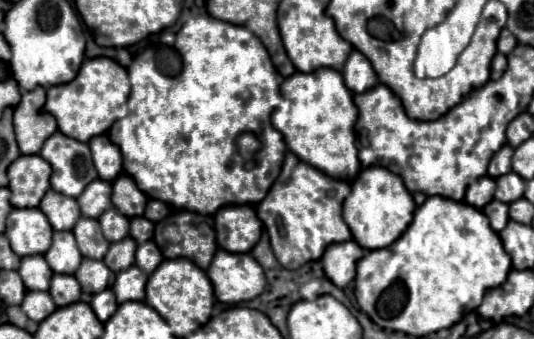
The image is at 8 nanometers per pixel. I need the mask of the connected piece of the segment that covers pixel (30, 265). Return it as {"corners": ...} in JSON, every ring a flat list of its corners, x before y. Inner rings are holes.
{"corners":[[24,256,18,274,24,280,24,286,28,290,48,290,50,286,50,278,52,278,52,270,48,266,48,262,44,260,44,256]]}

